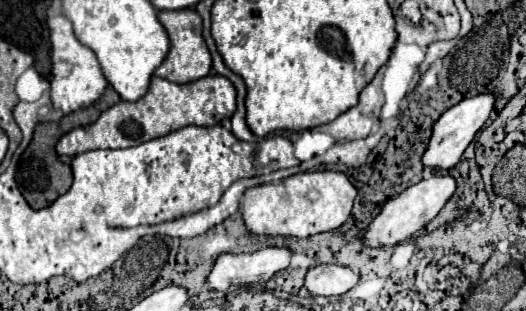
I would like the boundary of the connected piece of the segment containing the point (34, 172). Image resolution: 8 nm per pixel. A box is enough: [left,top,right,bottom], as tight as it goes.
[16,86,120,210]

